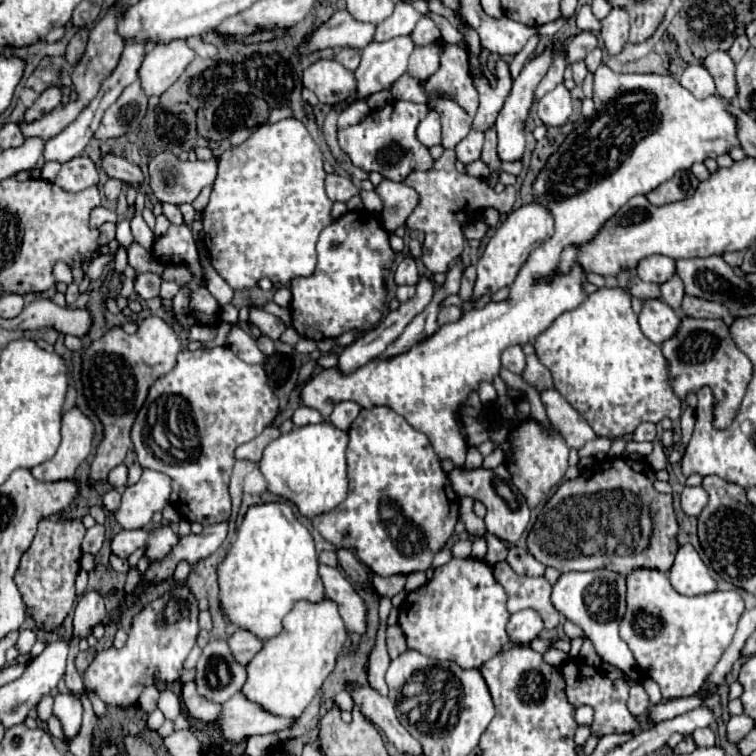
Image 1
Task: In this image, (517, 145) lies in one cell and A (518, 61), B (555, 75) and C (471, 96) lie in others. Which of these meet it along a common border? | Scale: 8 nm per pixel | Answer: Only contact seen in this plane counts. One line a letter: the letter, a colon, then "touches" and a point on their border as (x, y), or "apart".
A: touches (522, 68)
B: touches (544, 73)
C: apart

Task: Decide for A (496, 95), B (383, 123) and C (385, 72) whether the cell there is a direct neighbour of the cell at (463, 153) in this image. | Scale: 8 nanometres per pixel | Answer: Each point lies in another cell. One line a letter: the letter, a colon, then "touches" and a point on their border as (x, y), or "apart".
A: touches (477, 129)
B: apart
C: apart

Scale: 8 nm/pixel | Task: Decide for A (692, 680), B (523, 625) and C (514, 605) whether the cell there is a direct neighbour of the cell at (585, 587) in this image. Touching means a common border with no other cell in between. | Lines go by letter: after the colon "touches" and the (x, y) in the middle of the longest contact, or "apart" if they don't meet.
A: touches (619, 632)
B: apart
C: touches (553, 604)

